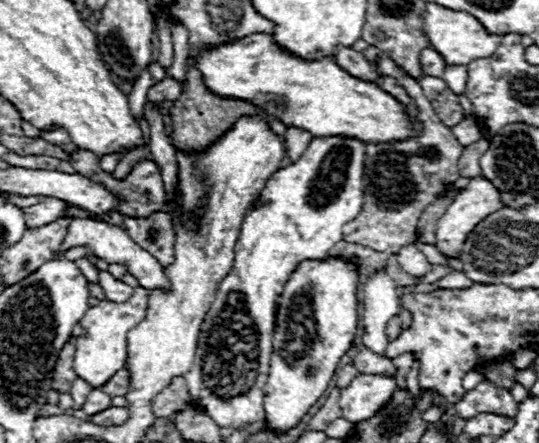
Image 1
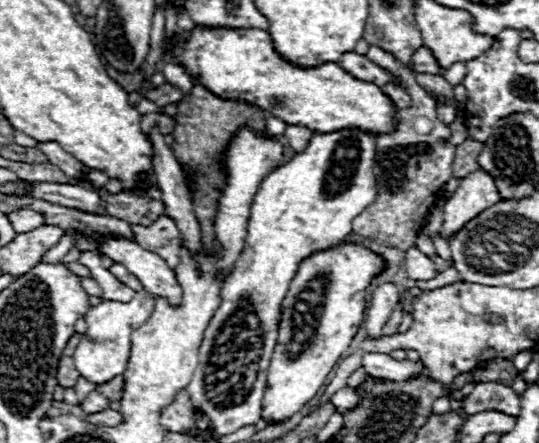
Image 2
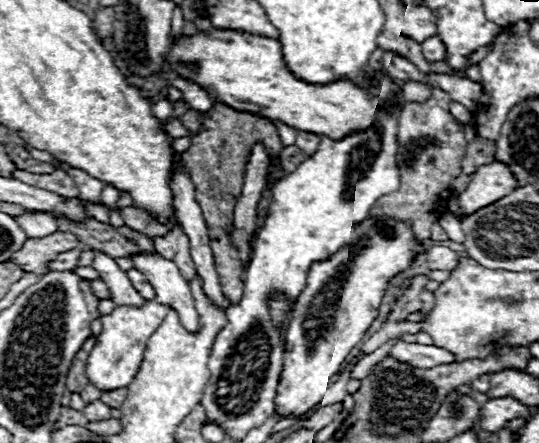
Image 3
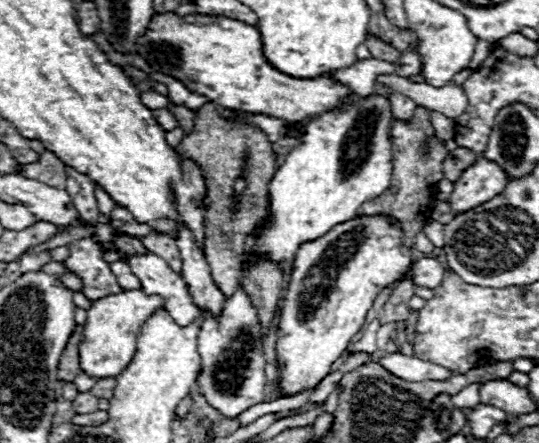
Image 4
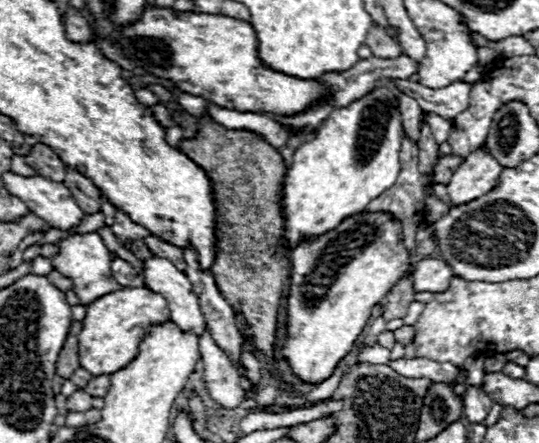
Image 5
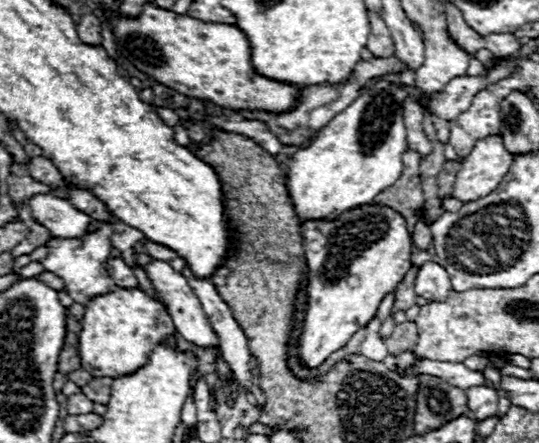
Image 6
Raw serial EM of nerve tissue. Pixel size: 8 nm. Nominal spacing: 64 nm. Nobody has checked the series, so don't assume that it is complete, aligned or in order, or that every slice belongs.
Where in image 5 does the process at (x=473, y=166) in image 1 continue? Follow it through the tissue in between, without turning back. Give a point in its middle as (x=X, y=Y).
(x=444, y=168)

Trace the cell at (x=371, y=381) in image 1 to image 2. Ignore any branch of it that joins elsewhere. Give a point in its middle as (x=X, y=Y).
(x=346, y=398)

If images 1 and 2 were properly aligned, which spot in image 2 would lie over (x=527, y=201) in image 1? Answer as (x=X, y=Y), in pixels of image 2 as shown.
(x=522, y=200)

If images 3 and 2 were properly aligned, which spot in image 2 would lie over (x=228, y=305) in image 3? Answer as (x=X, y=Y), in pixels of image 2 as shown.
(x=217, y=292)

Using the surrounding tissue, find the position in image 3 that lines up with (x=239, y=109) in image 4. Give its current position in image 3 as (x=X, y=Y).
(x=253, y=115)

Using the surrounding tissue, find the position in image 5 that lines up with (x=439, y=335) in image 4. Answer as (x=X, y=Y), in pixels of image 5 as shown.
(x=438, y=333)

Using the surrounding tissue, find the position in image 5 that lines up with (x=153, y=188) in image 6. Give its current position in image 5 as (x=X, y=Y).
(x=153, y=187)

